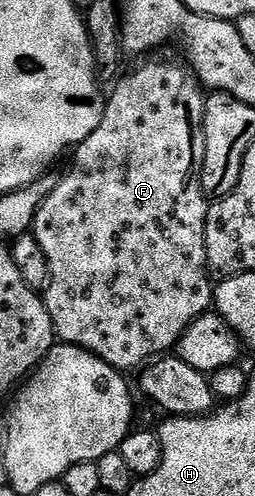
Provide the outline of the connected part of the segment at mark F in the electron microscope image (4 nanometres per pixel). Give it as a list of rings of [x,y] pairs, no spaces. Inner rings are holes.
[[[146,59],[139,69],[134,69],[130,74],[119,76],[113,82],[110,97],[108,93],[108,100],[105,102],[102,110],[102,118],[100,119],[100,127],[96,127],[96,131],[92,131],[92,135],[88,135],[88,139],[84,139],[84,143],[80,143],[72,153],[74,156],[74,166],[63,175],[62,181],[60,180],[55,184],[54,190],[50,192],[44,199],[42,206],[38,208],[38,213],[34,216],[33,235],[36,243],[40,247],[40,251],[46,260],[46,271],[48,280],[44,290],[44,300],[46,302],[46,310],[54,324],[54,332],[59,342],[75,345],[81,349],[87,349],[92,355],[96,355],[104,363],[108,363],[112,368],[119,371],[127,371],[126,369],[141,370],[151,359],[157,359],[163,355],[169,354],[171,350],[178,344],[178,340],[184,335],[184,331],[188,331],[188,327],[200,315],[211,312],[212,302],[214,299],[215,286],[210,285],[210,277],[212,278],[211,270],[208,268],[206,259],[206,210],[208,208],[208,198],[206,192],[202,189],[202,168],[204,167],[204,127],[202,126],[202,119],[199,111],[206,108],[207,94],[204,92],[203,86],[200,84],[197,77],[181,60],[178,61],[150,61],[154,59]]]

